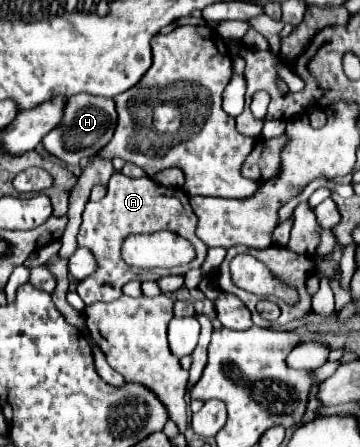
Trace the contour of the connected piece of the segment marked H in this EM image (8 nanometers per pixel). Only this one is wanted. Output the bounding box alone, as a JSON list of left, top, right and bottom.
[43,93,117,163]

